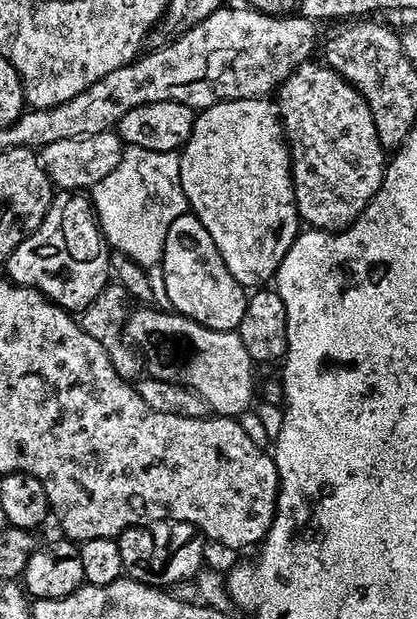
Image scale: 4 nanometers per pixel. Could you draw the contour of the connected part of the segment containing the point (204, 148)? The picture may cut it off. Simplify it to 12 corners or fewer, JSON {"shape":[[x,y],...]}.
{"shape":[[268,97],[200,111],[180,151],[188,209],[257,288],[299,233]]}

